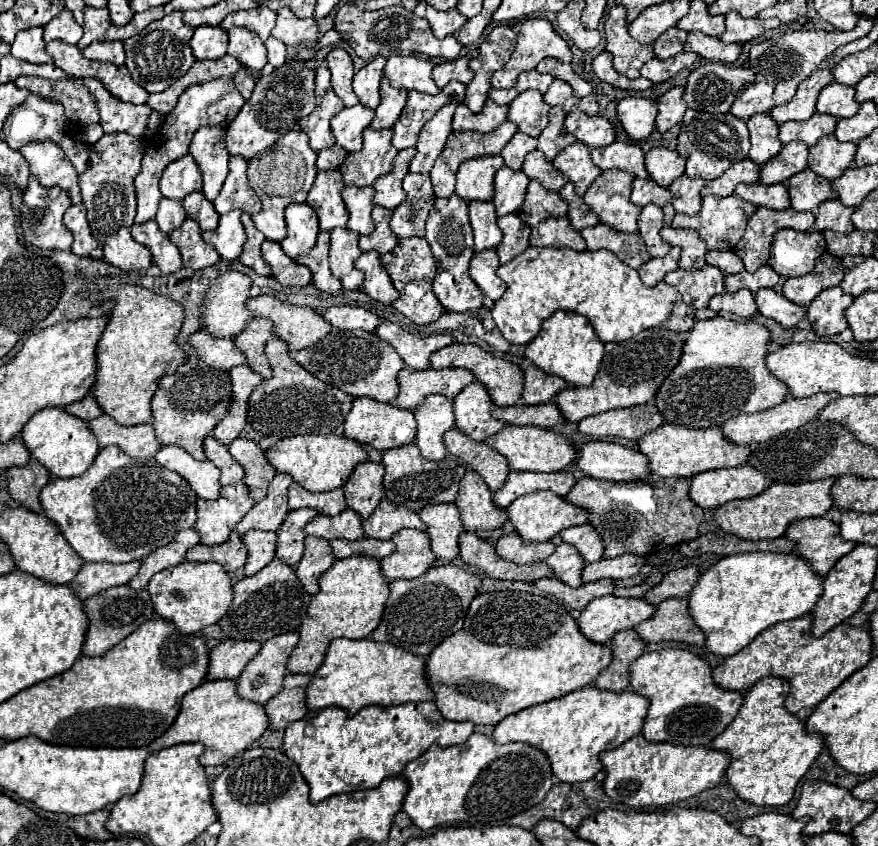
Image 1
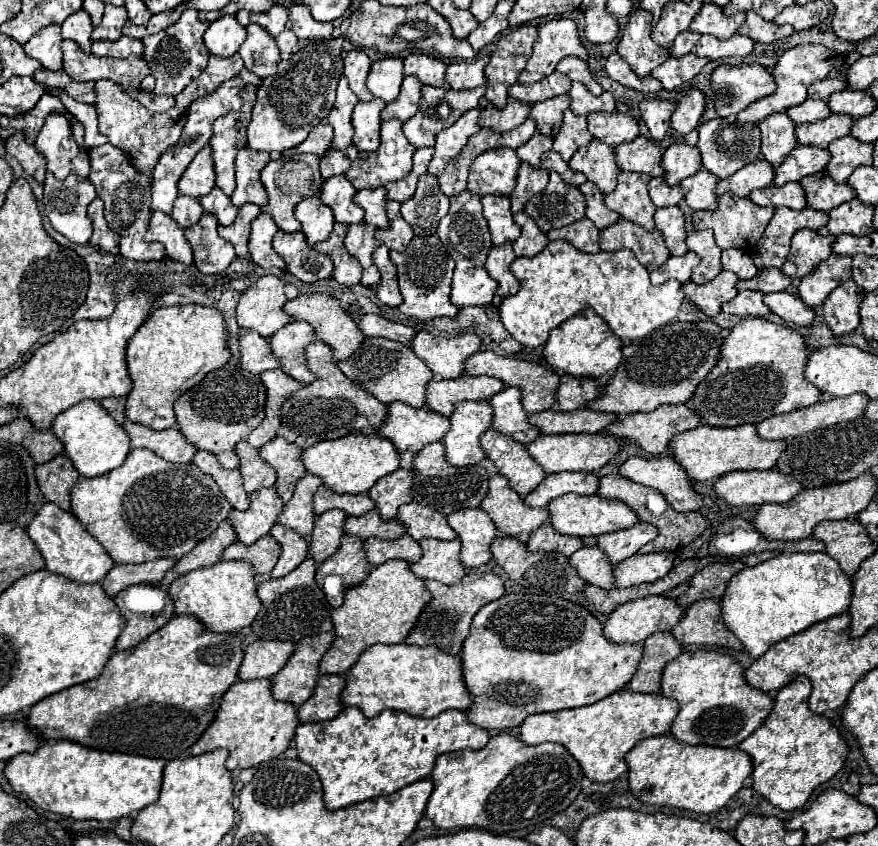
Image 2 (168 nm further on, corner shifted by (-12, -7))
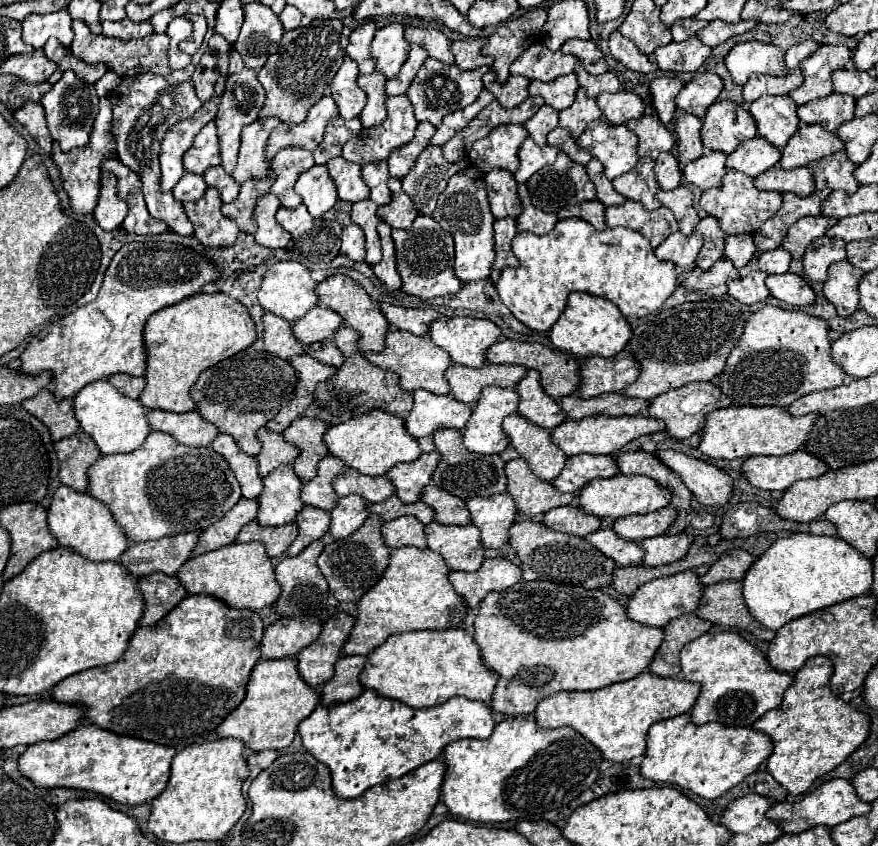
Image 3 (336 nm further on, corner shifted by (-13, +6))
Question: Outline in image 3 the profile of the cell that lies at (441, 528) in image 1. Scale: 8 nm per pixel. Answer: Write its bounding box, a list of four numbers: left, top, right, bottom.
[467,493,517,549]

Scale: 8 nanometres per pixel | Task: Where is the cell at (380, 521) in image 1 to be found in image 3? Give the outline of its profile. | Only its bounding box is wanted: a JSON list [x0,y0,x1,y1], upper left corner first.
[423,483,471,525]

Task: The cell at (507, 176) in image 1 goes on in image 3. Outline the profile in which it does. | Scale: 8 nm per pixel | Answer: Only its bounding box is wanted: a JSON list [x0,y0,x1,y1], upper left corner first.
[515,137,557,183]

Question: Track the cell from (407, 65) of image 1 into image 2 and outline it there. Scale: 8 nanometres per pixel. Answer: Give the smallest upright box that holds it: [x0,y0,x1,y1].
[404,54,448,88]

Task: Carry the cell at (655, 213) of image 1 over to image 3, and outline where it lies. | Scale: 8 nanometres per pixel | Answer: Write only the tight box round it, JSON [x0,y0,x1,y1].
[657,185,699,235]

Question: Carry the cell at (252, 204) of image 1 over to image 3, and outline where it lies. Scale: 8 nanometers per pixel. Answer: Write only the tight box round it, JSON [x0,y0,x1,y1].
[233,117,279,183]

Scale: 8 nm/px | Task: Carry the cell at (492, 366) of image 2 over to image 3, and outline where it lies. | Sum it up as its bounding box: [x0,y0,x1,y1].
[487,341,579,397]

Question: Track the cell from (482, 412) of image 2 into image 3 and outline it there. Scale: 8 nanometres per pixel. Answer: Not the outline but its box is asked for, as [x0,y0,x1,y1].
[463,387,519,455]

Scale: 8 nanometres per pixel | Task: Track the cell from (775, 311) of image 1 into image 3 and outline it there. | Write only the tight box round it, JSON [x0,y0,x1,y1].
[767,273,815,307]

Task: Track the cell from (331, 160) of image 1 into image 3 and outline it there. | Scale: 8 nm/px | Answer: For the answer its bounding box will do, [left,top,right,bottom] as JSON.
[313,115,363,165]

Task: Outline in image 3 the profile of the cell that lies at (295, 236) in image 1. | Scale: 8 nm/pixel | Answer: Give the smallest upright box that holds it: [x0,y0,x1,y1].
[295,165,339,217]

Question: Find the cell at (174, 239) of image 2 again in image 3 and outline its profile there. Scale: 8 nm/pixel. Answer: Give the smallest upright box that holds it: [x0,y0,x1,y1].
[111,73,203,235]

